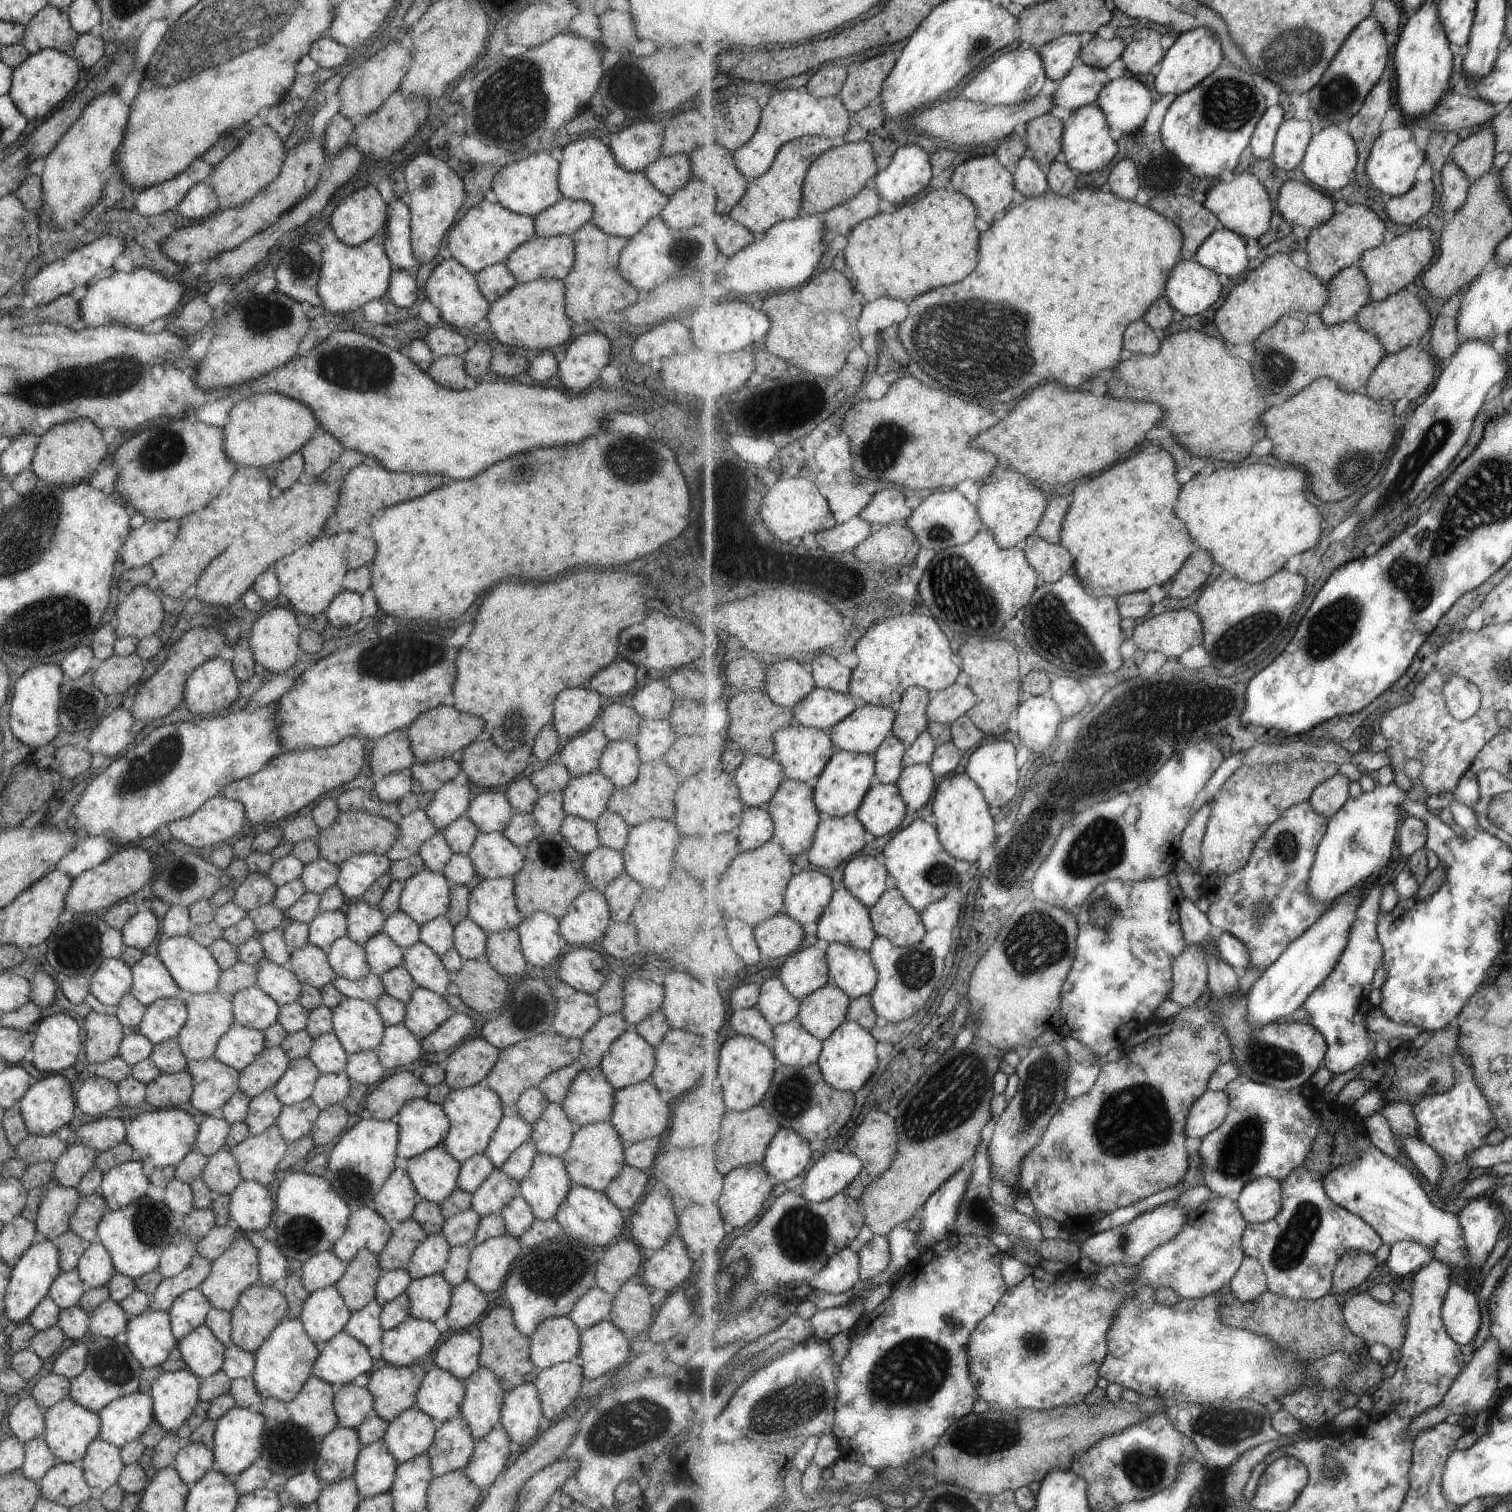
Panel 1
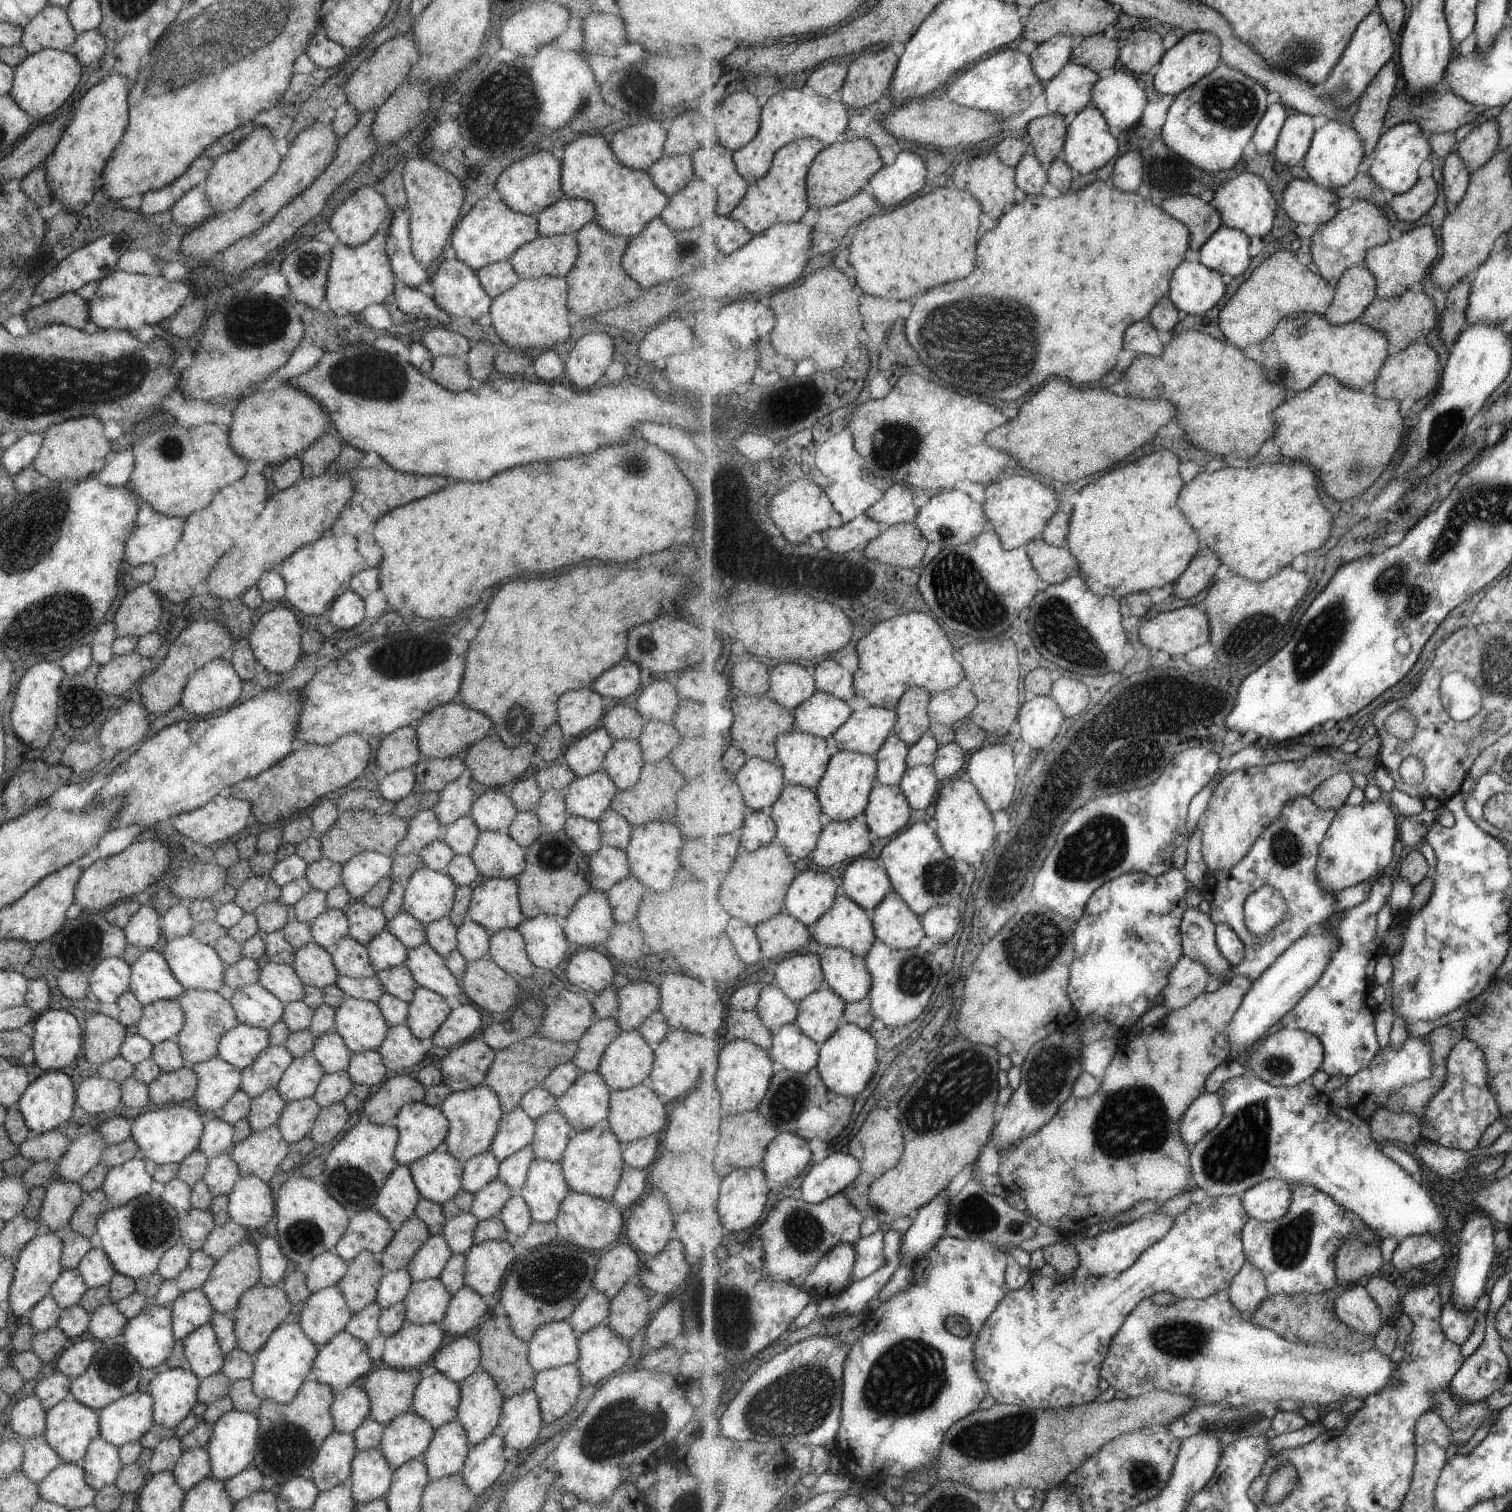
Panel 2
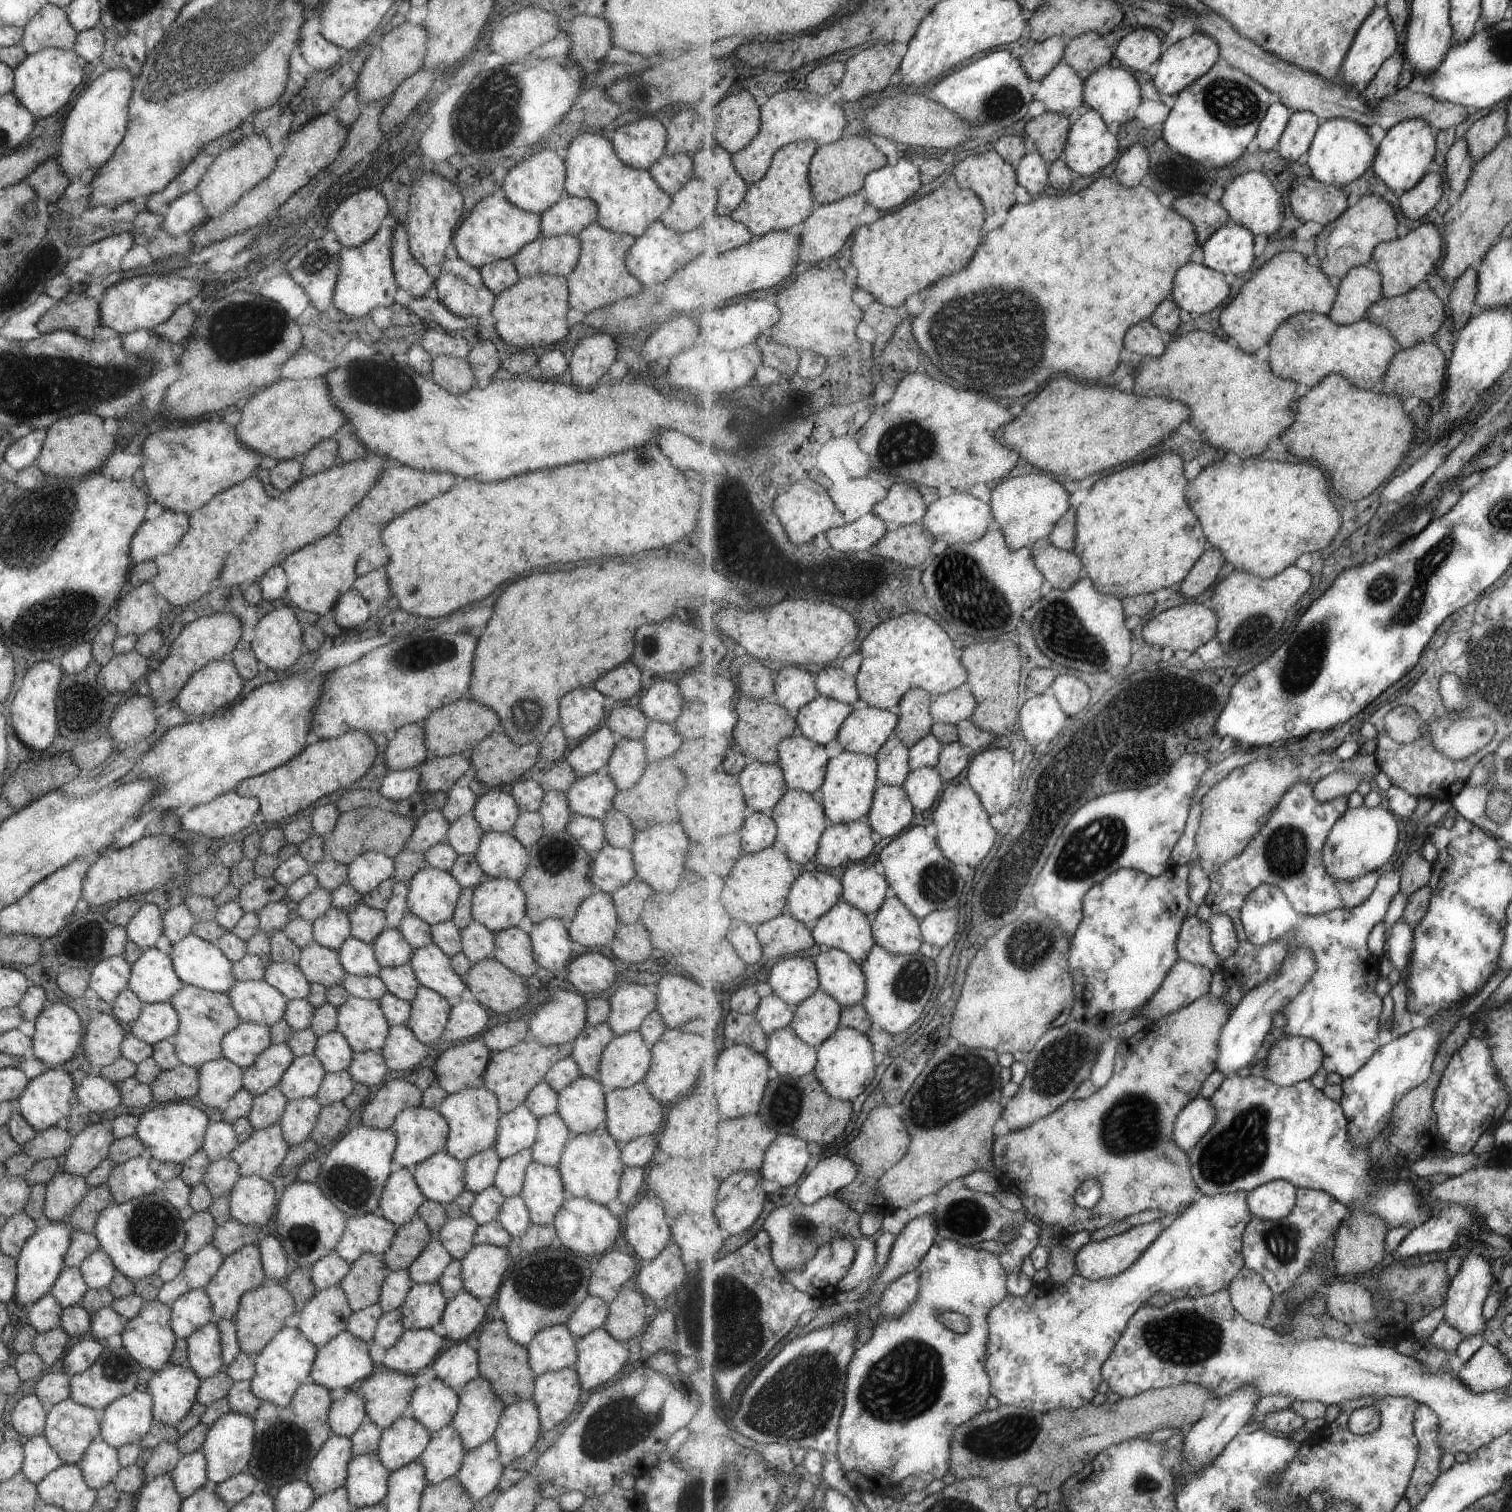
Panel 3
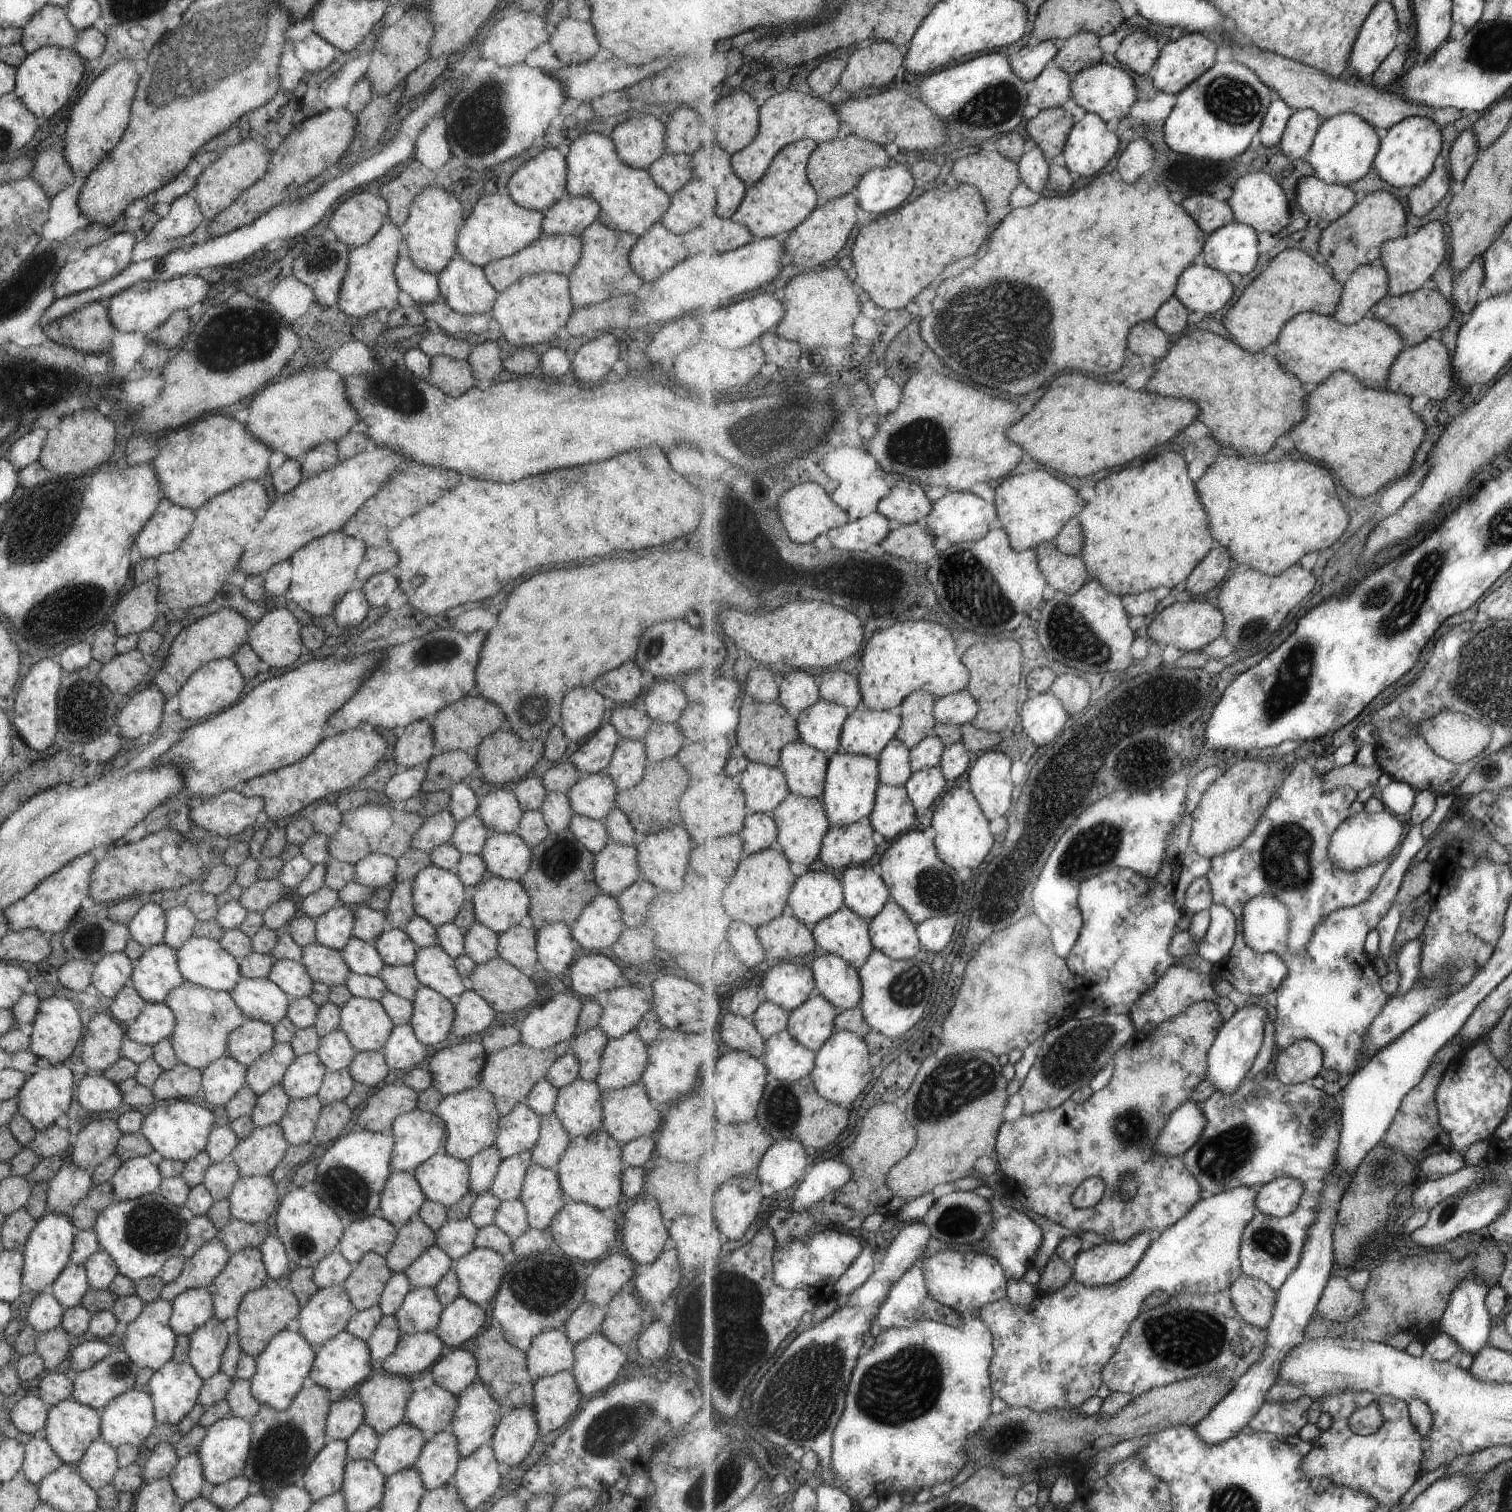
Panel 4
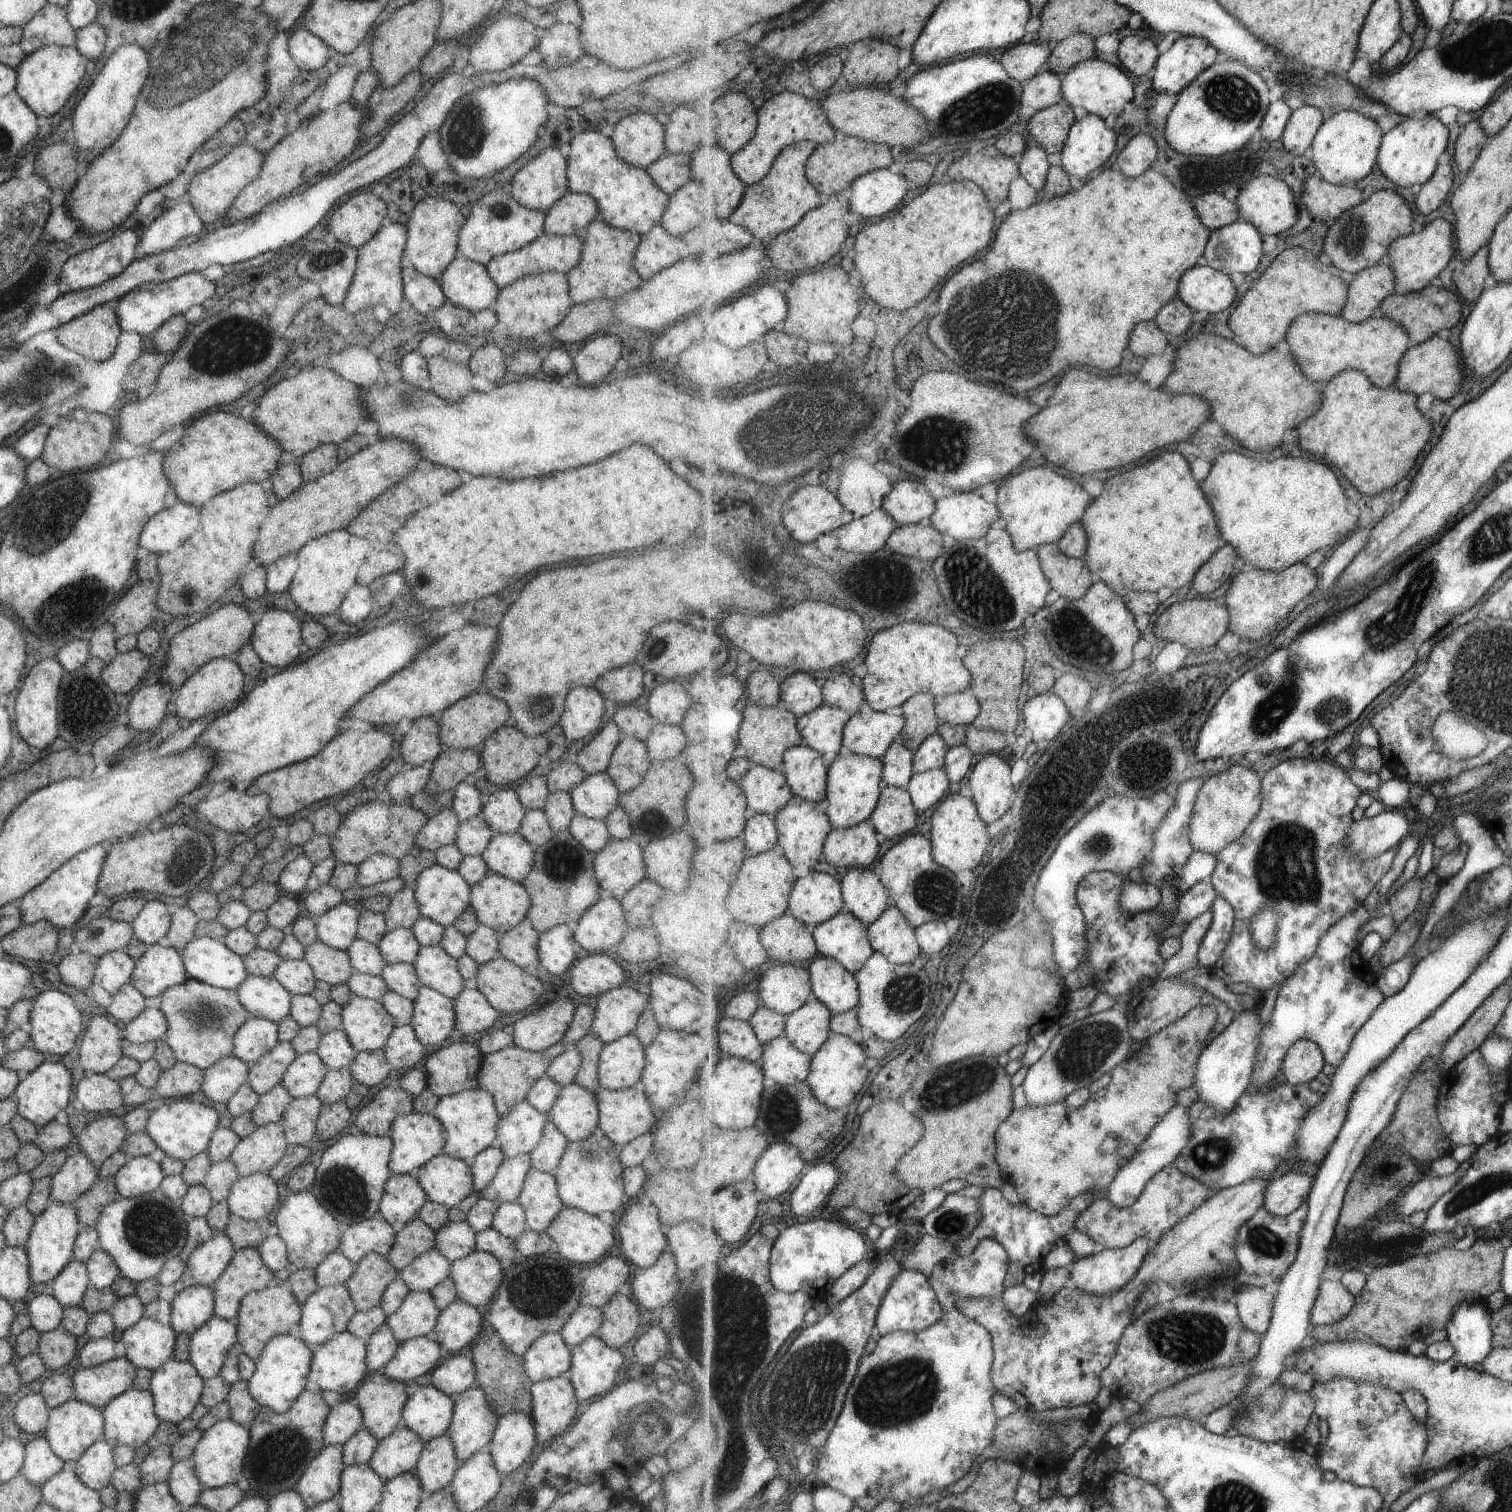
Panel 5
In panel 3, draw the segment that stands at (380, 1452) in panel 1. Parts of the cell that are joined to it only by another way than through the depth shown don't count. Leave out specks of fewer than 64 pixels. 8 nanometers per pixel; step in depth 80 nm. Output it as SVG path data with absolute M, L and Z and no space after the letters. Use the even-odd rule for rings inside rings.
M365 1453L351 1457L346 1468L344 1487L347 1500L353 1509L374 1505L385 1496L390 1472L378 1461L375 1453Z

